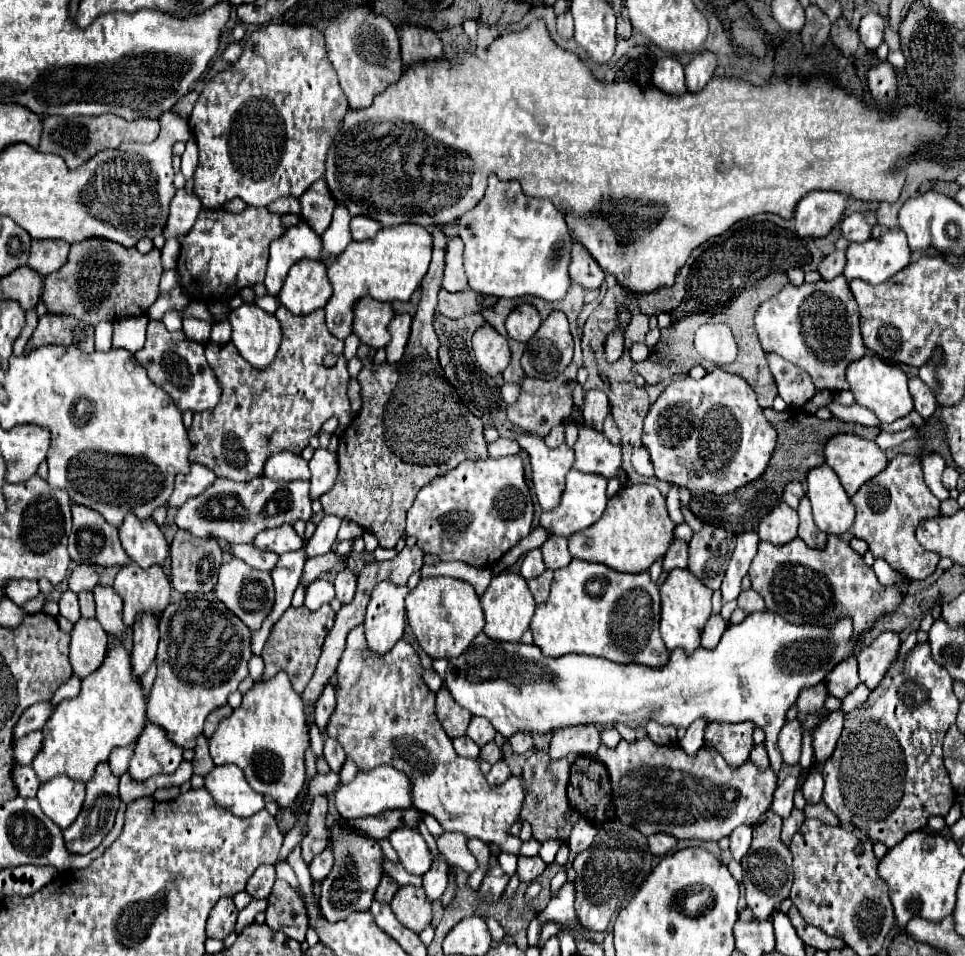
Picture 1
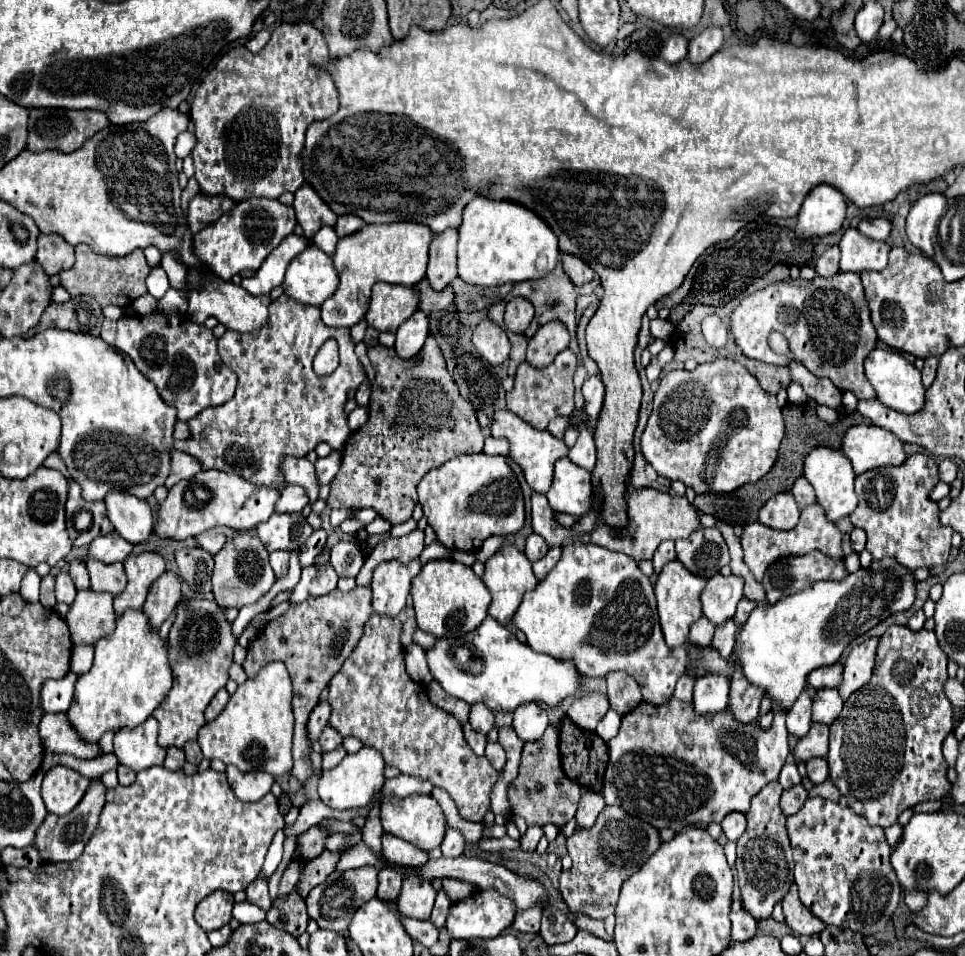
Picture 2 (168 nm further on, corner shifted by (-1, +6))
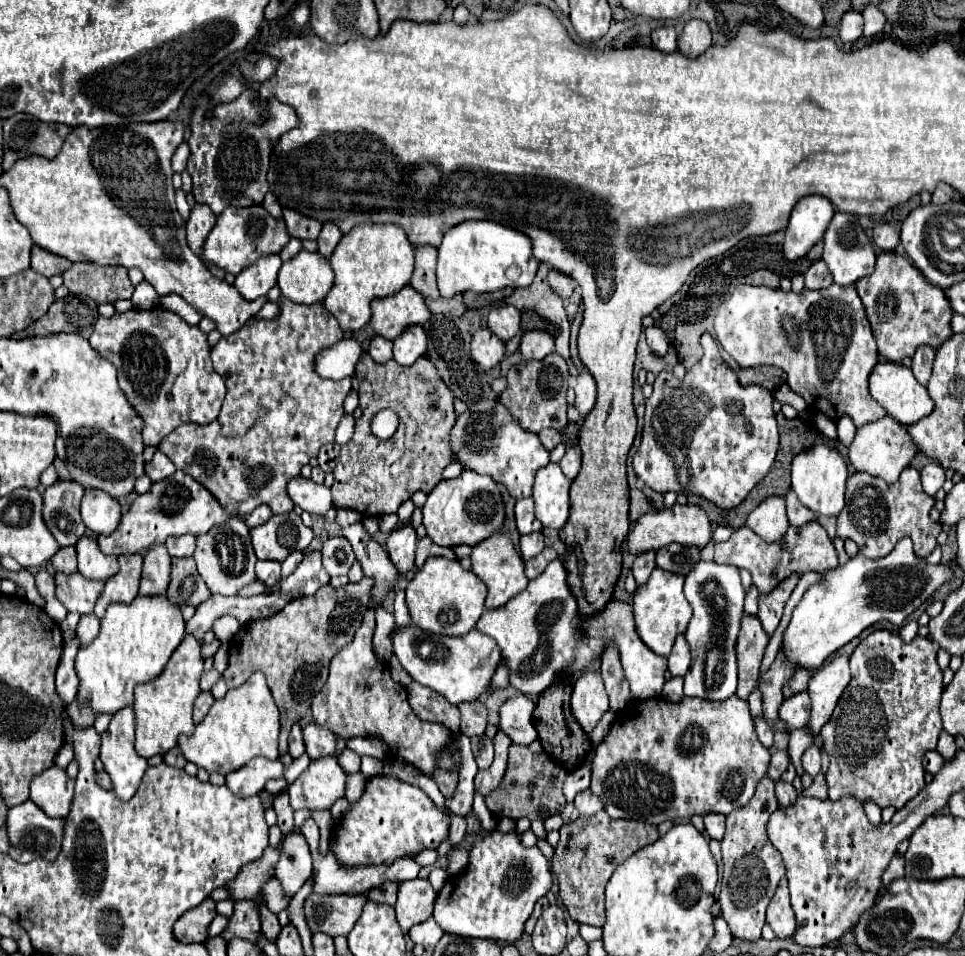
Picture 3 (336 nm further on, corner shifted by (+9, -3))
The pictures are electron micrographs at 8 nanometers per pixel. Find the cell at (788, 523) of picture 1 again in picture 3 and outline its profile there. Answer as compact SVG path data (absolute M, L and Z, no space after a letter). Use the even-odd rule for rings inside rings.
M768 497L764 499L750 515L746 525L764 541L778 541L788 529L786 505L784 497Z

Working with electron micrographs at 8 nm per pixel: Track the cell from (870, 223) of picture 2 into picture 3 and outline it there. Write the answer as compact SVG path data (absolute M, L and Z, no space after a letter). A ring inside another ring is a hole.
M880 223L872 229L872 243L882 251L892 251L898 245L898 231L888 223Z

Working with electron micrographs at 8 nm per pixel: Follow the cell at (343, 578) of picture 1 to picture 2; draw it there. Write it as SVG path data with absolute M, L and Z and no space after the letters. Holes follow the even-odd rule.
M338 542L330 550L330 564L338 576L356 576L364 564L364 552L356 542Z

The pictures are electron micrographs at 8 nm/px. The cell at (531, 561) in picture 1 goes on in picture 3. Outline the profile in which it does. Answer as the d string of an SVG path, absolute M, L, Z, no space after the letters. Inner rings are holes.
M532 533L532 535L520 537L520 555L522 555L524 561L534 559L542 549L544 549L542 533Z

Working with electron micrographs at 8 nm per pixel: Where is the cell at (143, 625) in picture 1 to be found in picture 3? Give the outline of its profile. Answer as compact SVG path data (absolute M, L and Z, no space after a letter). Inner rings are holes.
M152 547L144 555L144 571L140 581L140 595L142 597L162 597L168 591L170 583L170 555L166 547Z

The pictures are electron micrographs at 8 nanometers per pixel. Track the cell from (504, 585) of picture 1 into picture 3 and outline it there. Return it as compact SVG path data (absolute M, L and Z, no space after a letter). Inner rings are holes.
M498 533L498 535L492 535L492 539L486 539L484 543L478 543L474 549L472 549L472 571L476 577L480 577L486 587L488 587L488 597L486 597L486 609L492 611L492 609L498 609L502 605L506 605L512 597L516 597L518 593L522 593L528 585L528 577L524 575L524 563L518 555L518 551L514 549L512 541Z

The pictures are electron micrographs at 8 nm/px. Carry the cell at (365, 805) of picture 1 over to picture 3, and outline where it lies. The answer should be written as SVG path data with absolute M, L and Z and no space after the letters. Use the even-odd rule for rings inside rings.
M334 757L314 759L310 767L290 785L290 805L308 811L330 809L338 799L346 795L348 773L338 765Z

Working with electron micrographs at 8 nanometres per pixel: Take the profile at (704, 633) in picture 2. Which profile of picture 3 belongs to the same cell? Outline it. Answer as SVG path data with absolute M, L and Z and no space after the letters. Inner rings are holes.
M678 635L672 647L672 653L668 655L668 669L674 677L682 677L686 675L690 667L690 647L686 643L684 635Z

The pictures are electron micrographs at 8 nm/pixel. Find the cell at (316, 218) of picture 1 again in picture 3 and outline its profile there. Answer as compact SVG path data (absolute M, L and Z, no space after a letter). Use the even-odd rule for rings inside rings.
M284 209L284 221L288 227L290 237L298 237L298 239L318 239L322 225L316 219L304 217L294 209Z

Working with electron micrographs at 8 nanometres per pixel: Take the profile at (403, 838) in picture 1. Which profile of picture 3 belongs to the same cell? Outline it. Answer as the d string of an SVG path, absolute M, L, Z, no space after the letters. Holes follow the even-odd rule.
M390 775L372 777L368 779L362 799L356 805L350 805L342 819L332 851L336 859L348 867L388 865L398 857L436 849L448 837L448 825L450 817L438 811L430 797L418 787Z

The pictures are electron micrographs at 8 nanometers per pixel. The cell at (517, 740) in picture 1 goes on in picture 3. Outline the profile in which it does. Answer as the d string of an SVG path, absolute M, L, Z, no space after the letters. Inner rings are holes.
M522 693L508 699L500 707L500 729L508 733L512 743L528 745L538 739L538 733L534 727L534 707L536 705Z

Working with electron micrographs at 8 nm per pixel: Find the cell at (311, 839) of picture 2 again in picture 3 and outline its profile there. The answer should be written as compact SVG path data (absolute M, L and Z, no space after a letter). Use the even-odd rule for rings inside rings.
M268 847L268 851L264 851L264 855L256 859L256 863L248 863L248 867L242 867L240 875L232 883L228 883L232 899L258 901L262 887L274 877L278 859L280 859L280 851Z

